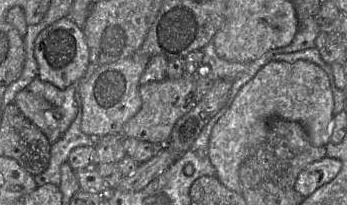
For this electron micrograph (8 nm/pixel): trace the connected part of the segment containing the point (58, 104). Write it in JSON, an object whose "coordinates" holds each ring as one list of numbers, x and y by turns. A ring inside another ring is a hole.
{"coordinates":[[37,76,25,89,47,100,62,115,58,126,47,136,52,145,67,131,77,116,78,106,75,93,78,90,78,84,72,84,66,89,59,89]]}

